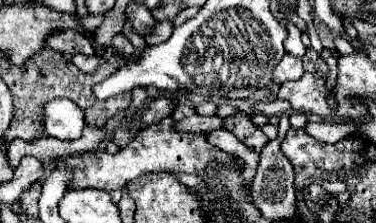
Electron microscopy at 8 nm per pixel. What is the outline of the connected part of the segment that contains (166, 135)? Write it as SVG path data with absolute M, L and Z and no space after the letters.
M173 117L161 119L161 123L155 123L151 127L141 129L135 139L123 147L119 153L111 155L105 151L97 153L85 153L77 157L65 159L65 163L59 163L55 169L71 169L73 171L73 185L71 187L85 187L85 189L103 189L103 191L115 191L123 189L129 181L137 179L143 173L191 173L191 175L205 175L205 167L209 161L227 163L231 157L225 151L219 151L211 143L205 143L205 135L201 133L183 133L173 129Z

